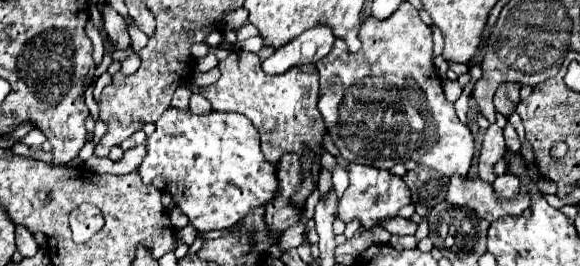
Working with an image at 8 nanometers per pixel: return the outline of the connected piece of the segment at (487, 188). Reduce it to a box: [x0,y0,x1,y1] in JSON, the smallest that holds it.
[447,174,529,224]

